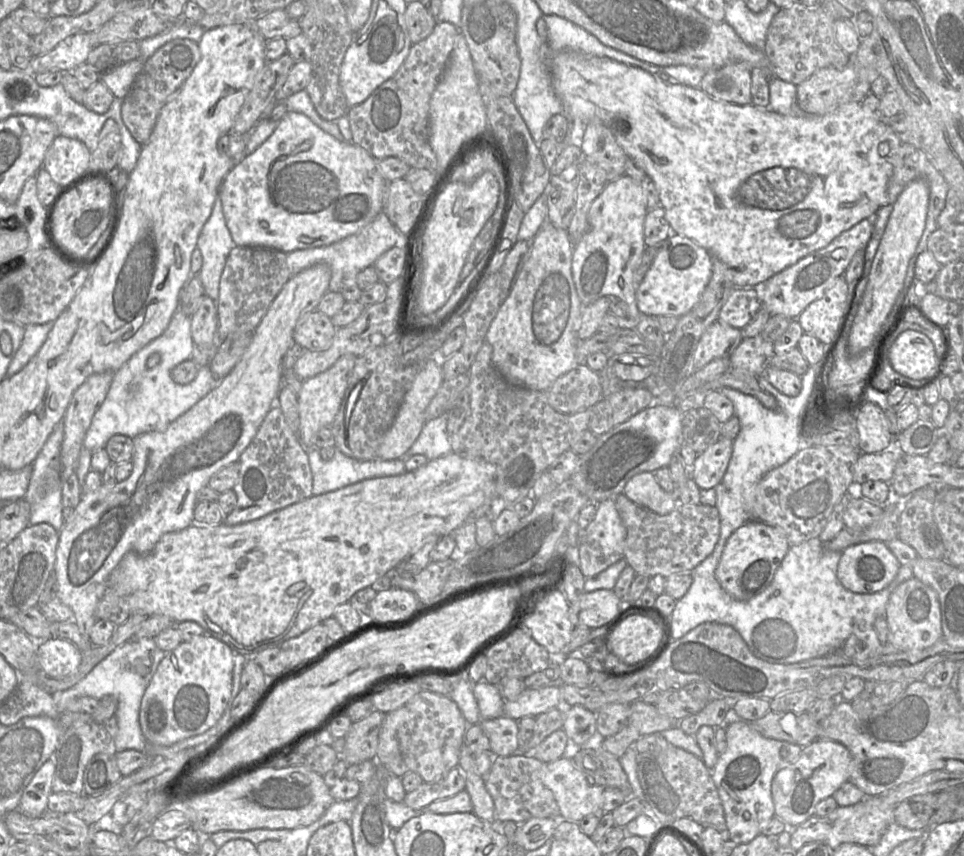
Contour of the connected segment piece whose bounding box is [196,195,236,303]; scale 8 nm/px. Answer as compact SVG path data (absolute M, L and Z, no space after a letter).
M218 195L196 244L203 258L202 268L197 276L204 287L205 294L216 303L219 299L220 279L228 255L234 246L236 245L223 214L221 197Z

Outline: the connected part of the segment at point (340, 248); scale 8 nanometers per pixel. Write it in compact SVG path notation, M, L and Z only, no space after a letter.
M384 211L375 219L358 231L338 242L328 246L295 250L287 253L287 267L291 276L296 275L306 268L318 263L327 264L331 269L331 279L328 291L341 292L347 283L356 283L357 274L368 266L373 266L375 261L386 251L395 246L398 240L398 230L389 220Z

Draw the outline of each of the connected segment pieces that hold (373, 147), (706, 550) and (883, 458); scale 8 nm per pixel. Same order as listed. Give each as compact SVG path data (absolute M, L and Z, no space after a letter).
M438 22L428 37L412 45L407 58L393 77L376 88L363 103L349 109L347 115L353 143L361 146L376 160L398 157L410 167L437 171L437 158L429 143L429 105L459 33L460 30L455 25Z
M623 493L614 497L616 509L626 528L624 559L636 574L661 574L690 572L709 556L719 539L720 516L716 506L677 503L668 514L659 515L637 505Z
M897 446L879 452L860 454L853 466L853 482L860 486L867 481L884 481L890 483L894 469L902 452Z

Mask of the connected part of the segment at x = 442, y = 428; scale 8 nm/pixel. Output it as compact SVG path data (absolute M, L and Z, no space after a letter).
M448 413L426 421L417 440L401 459L405 462L411 456L424 455L431 461L452 453L447 421Z

